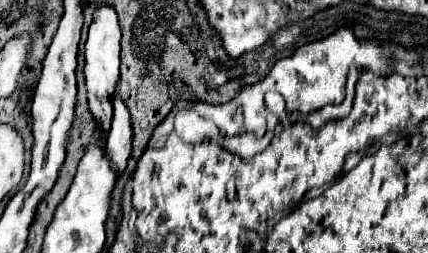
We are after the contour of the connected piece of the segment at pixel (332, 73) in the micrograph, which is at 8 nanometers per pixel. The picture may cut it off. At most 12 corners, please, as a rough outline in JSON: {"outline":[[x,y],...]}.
{"outline":[[350,28],[278,60],[258,88],[288,114],[344,100],[360,40]]}

